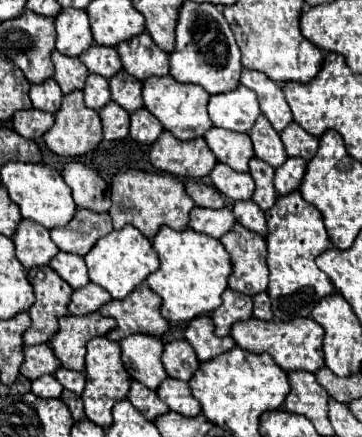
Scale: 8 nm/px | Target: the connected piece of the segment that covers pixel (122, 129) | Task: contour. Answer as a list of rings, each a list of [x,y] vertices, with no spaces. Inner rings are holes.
[[[114,101],[106,103],[106,107],[100,109],[100,121],[102,121],[104,139],[114,141],[114,139],[124,139],[128,135],[130,115]]]

